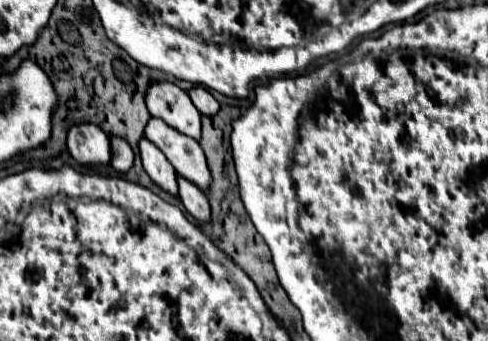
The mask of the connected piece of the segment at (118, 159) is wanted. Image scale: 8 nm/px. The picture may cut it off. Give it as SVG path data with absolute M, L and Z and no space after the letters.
M111 137L111 167L119 173L127 173L133 167L133 149L125 139Z

